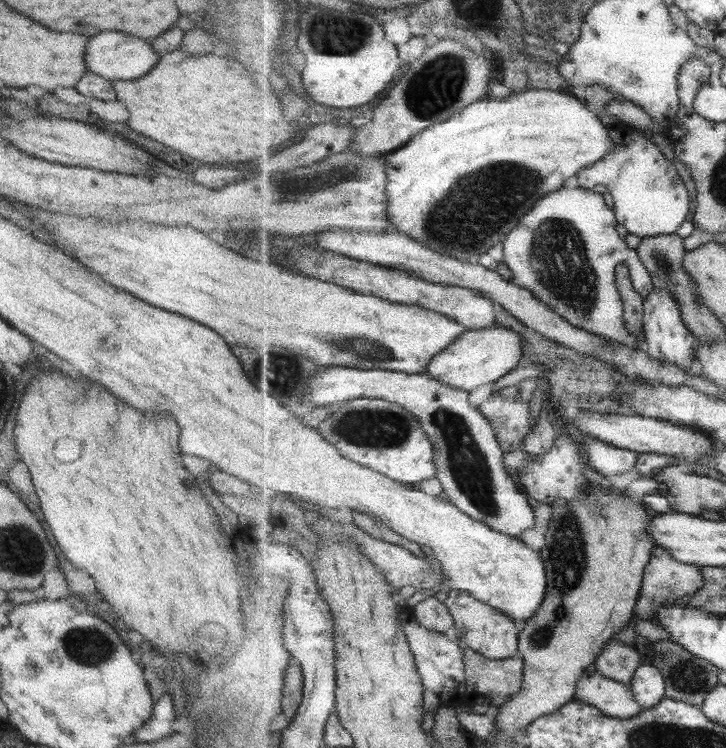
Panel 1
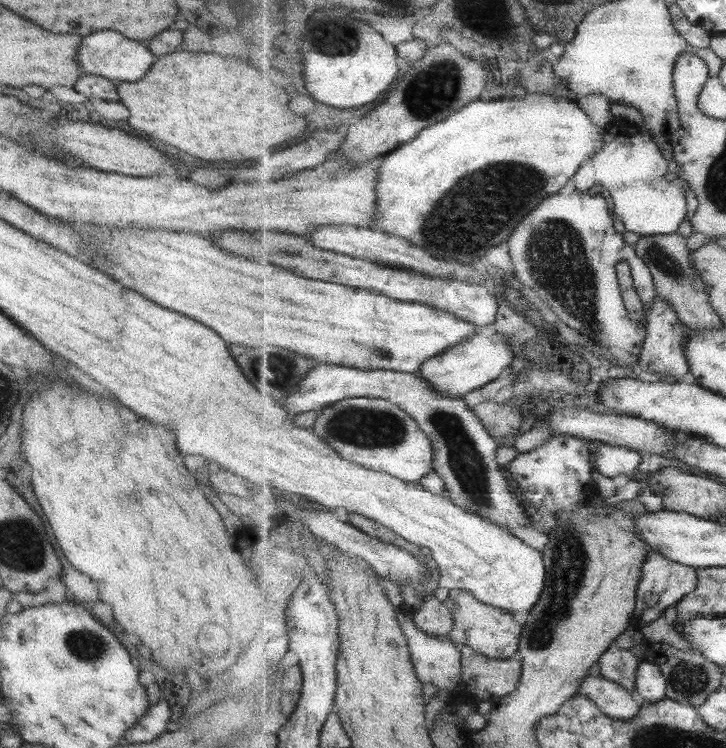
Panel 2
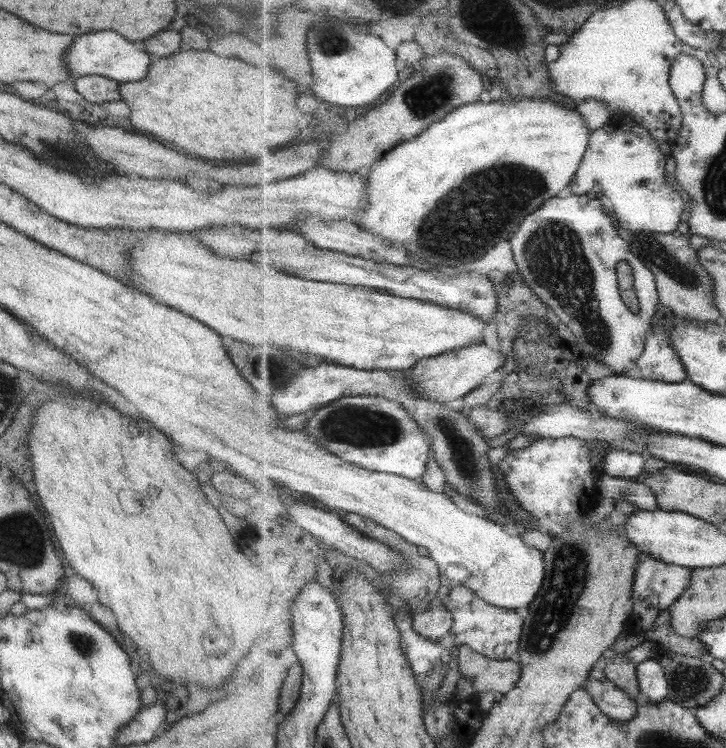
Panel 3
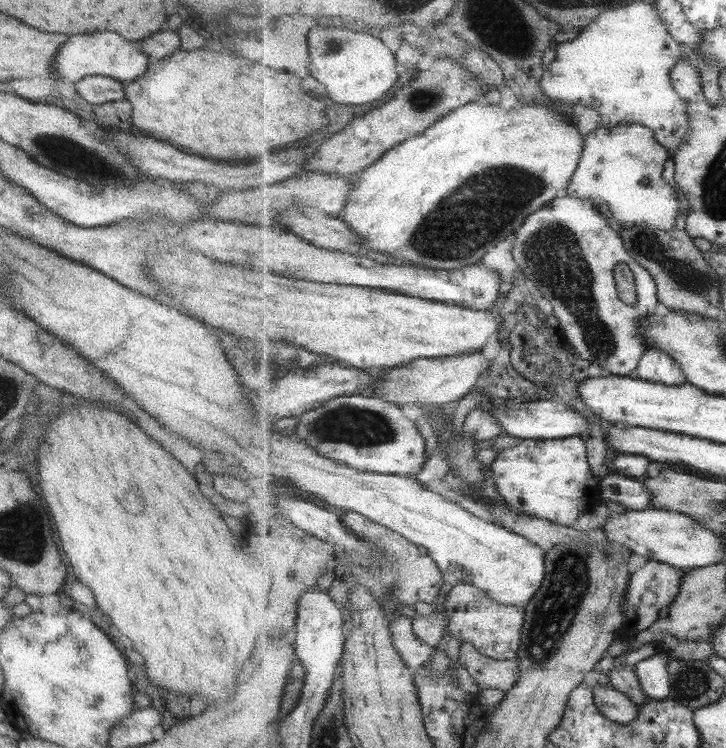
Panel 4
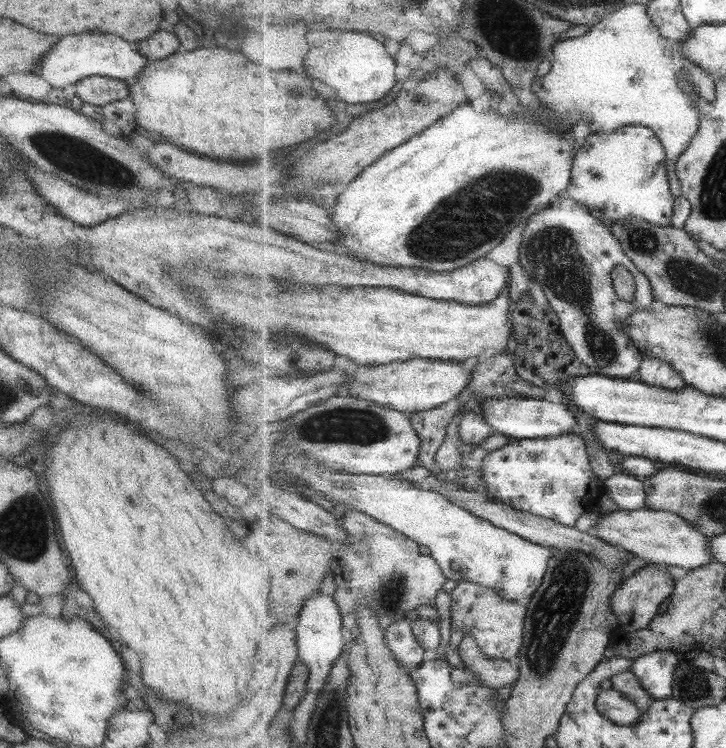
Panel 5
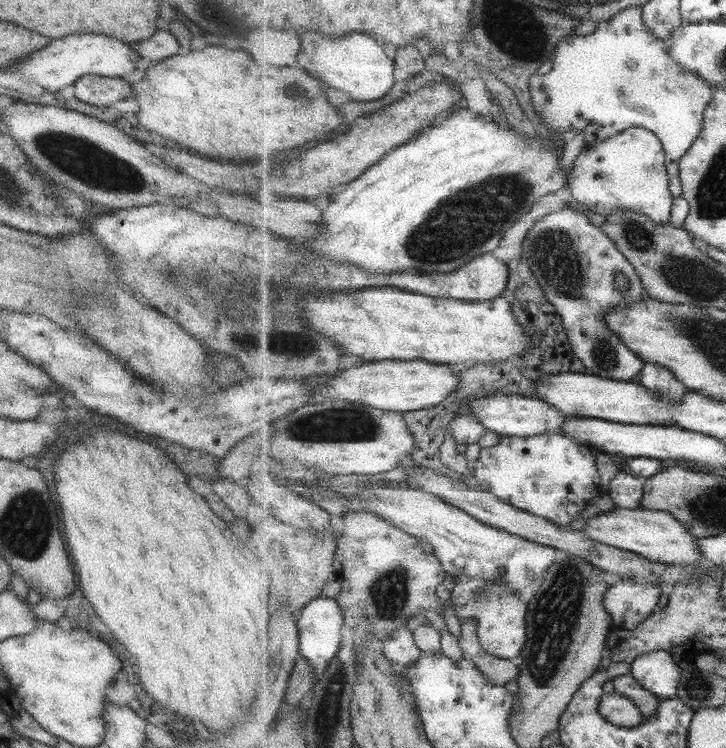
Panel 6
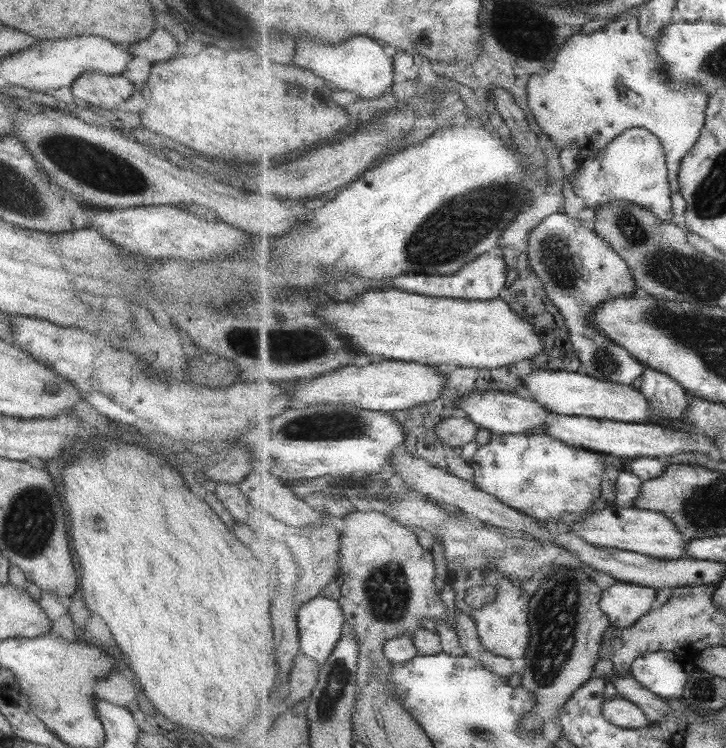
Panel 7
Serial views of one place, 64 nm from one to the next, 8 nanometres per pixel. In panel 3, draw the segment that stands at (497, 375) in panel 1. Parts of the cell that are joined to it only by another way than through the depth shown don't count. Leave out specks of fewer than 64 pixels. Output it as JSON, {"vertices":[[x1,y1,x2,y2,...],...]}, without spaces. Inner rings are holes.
{"vertices":[[479,342,471,344,466,348,457,348,453,352,447,352,441,356,424,359,415,364,411,370,403,373,406,378,410,378,410,383,416,389,416,392,429,401,459,400,473,392,477,386,480,386,491,374,500,371,501,366,506,364,506,356,498,350,491,350,487,344]]}

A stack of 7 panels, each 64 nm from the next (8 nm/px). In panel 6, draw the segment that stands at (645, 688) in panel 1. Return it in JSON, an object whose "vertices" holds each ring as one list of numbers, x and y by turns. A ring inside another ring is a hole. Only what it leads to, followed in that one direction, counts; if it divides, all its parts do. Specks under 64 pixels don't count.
{"vertices":[[670,651,650,652,631,664,631,674,661,700,677,697,684,664]]}

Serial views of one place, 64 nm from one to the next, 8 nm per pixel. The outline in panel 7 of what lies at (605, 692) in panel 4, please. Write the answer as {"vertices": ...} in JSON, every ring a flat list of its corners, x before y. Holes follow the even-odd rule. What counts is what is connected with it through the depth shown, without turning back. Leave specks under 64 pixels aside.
{"vertices":[[619,695,603,703,603,714,607,720,611,721,611,724,619,725,621,728,638,729,653,725,638,704]]}

